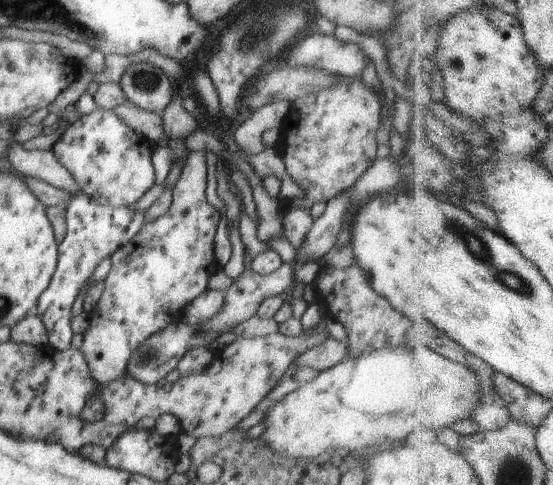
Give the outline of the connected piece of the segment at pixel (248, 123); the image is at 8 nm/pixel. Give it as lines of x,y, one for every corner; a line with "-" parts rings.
275,100
272,106
248,113
246,120
239,124
234,133
237,146
248,155
265,150
261,134
270,128
279,128
288,116
292,103
289,100

